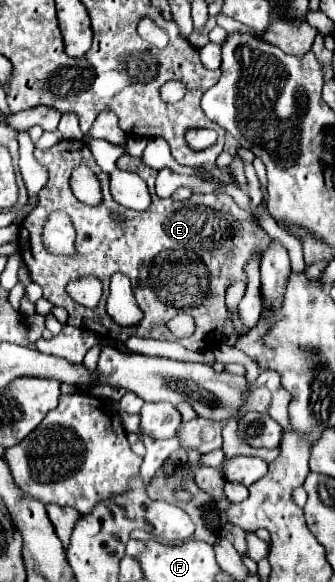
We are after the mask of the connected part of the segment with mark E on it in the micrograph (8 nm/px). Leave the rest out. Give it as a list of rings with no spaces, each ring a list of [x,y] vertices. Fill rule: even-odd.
[[[60,140],[52,148],[34,150],[36,160],[48,168],[50,180],[44,190],[38,194],[40,204],[30,216],[22,222],[18,234],[18,246],[24,264],[30,270],[32,282],[40,284],[44,290],[44,298],[50,300],[54,306],[62,306],[68,310],[70,318],[68,324],[78,328],[88,328],[106,338],[126,340],[128,336],[140,338],[156,338],[156,340],[170,340],[180,342],[188,350],[212,350],[216,348],[216,336],[224,328],[228,318],[228,310],[224,304],[224,290],[232,280],[244,280],[244,264],[248,262],[254,250],[266,250],[266,242],[270,236],[252,222],[250,212],[238,208],[238,204],[220,192],[214,194],[194,194],[184,202],[176,202],[172,198],[158,198],[152,190],[152,204],[142,210],[142,214],[128,214],[130,208],[120,206],[110,194],[110,174],[102,172],[90,152],[90,148],[82,140]],[[78,164],[90,166],[100,184],[104,200],[98,206],[86,206],[80,202],[70,190],[70,172]],[[54,210],[66,212],[74,226],[76,226],[76,250],[78,256],[56,256],[50,254],[42,244],[42,226]],[[118,210],[126,216],[126,222],[116,224],[110,218],[110,212]],[[114,272],[122,272],[132,282],[132,292],[144,318],[134,328],[120,328],[106,312],[106,298],[108,298],[108,284]],[[82,276],[94,276],[102,282],[104,294],[96,308],[84,308],[74,302],[68,292],[66,284],[78,280]],[[178,312],[186,312],[196,320],[196,332],[190,338],[176,338],[166,322],[174,318]]]

